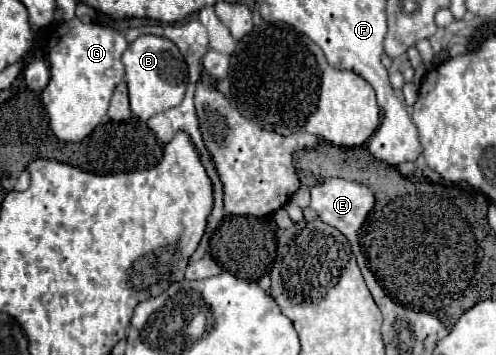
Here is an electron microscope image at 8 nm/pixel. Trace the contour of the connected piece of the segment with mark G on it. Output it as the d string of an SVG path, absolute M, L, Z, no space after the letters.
M80 18L62 22L48 44L50 82L42 90L42 104L50 118L50 128L58 140L80 142L104 118L116 84L124 78L122 54L128 42L124 34L102 24L84 24Z

